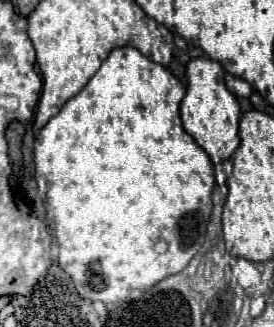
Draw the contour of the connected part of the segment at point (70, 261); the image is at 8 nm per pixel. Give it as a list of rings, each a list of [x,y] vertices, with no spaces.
[[[119,47],[109,53],[101,69],[85,85],[85,89],[77,93],[73,99],[69,99],[63,105],[63,109],[41,129],[41,133],[35,139],[35,149],[33,149],[35,179],[39,185],[39,195],[47,209],[47,223],[53,229],[57,239],[57,265],[65,269],[65,273],[69,273],[77,293],[83,299],[101,301],[101,303],[121,303],[127,297],[131,299],[134,291],[137,294],[135,296],[140,296],[147,289],[157,287],[165,277],[181,273],[205,241],[205,229],[213,209],[211,193],[215,185],[215,175],[213,175],[213,163],[211,159],[207,159],[209,155],[183,129],[183,123],[179,117],[179,103],[183,95],[185,95],[185,85],[167,67],[141,55],[135,47]]]

